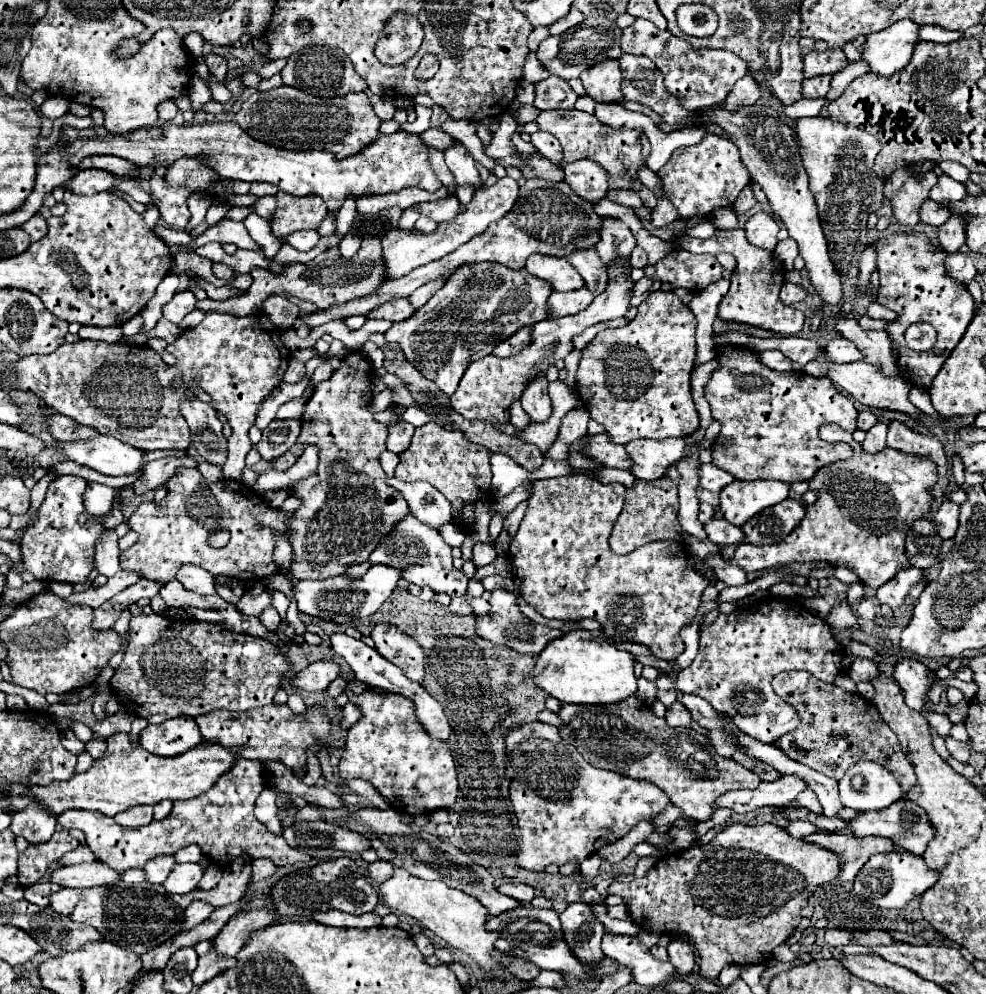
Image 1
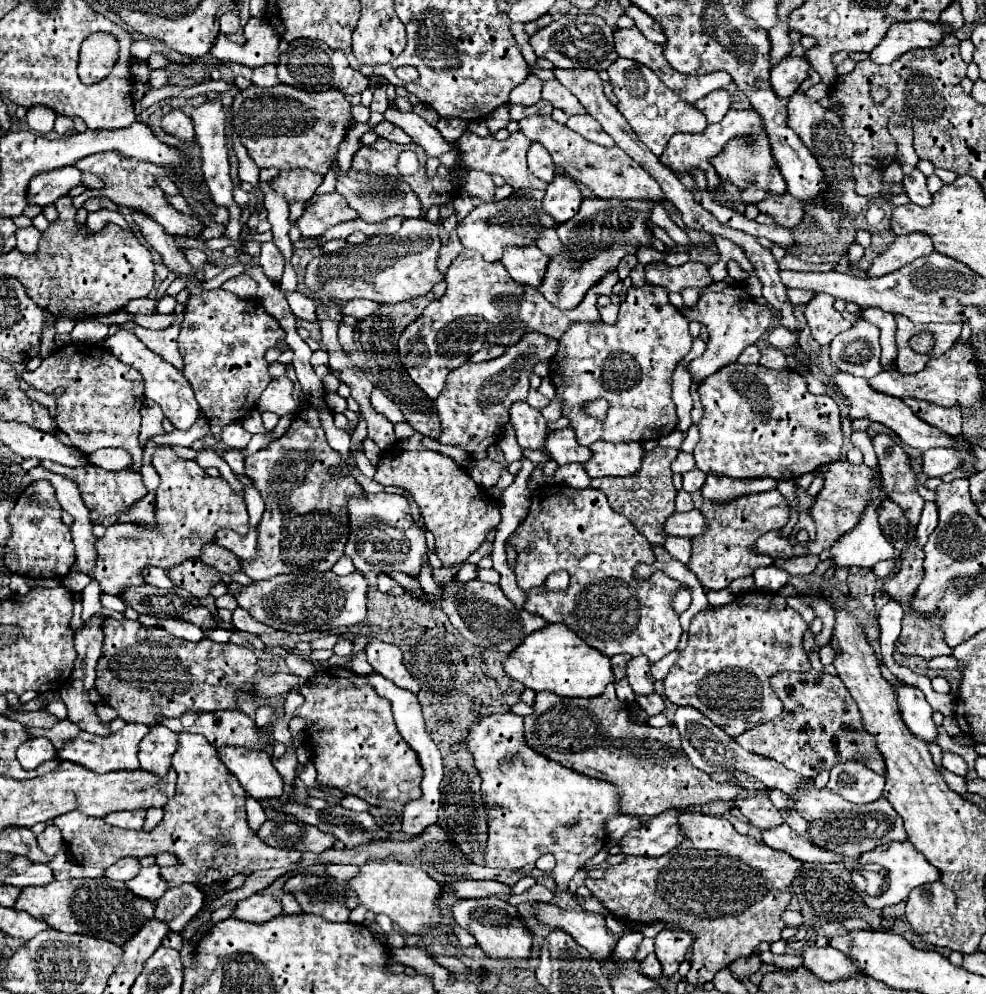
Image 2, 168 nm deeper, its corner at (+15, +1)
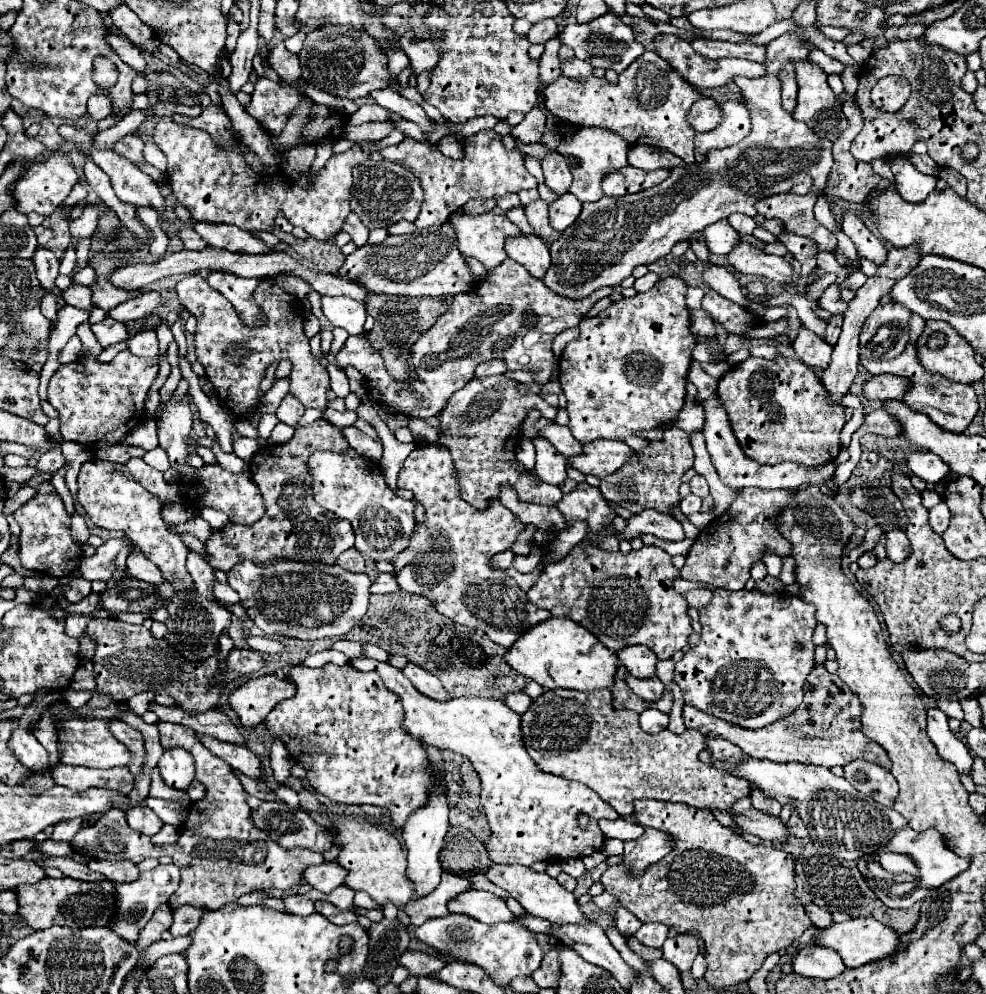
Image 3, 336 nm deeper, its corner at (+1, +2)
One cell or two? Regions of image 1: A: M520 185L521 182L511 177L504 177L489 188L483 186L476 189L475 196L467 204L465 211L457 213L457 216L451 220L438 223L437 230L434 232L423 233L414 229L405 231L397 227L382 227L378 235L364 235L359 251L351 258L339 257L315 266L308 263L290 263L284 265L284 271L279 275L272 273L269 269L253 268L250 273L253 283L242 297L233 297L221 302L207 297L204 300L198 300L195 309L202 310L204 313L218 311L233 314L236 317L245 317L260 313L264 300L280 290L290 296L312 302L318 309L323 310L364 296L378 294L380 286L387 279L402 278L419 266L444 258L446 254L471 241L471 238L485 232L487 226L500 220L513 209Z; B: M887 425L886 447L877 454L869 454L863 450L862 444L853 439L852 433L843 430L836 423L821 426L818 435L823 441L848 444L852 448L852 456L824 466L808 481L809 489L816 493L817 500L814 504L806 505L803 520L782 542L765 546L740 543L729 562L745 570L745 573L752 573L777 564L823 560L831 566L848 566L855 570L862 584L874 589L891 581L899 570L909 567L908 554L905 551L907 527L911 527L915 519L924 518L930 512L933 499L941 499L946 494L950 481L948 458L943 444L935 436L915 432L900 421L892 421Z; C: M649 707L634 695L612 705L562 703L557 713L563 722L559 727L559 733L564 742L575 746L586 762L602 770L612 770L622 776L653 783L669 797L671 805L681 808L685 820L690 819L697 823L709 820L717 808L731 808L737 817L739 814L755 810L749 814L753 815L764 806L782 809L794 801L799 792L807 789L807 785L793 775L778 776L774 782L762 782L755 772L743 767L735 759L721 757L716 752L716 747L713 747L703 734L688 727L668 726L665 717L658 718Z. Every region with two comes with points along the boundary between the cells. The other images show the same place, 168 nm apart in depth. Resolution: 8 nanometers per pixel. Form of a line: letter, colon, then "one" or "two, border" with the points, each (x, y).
A: two, border (378, 235), (377, 237), (382, 248), (381, 256), (384, 274), (388, 278)
B: two, border (886, 447), (926, 457), (934, 464), (937, 478), (929, 488), (932, 499)
C: two, border (761, 782), (751, 788), (726, 791), (713, 803), (714, 809)

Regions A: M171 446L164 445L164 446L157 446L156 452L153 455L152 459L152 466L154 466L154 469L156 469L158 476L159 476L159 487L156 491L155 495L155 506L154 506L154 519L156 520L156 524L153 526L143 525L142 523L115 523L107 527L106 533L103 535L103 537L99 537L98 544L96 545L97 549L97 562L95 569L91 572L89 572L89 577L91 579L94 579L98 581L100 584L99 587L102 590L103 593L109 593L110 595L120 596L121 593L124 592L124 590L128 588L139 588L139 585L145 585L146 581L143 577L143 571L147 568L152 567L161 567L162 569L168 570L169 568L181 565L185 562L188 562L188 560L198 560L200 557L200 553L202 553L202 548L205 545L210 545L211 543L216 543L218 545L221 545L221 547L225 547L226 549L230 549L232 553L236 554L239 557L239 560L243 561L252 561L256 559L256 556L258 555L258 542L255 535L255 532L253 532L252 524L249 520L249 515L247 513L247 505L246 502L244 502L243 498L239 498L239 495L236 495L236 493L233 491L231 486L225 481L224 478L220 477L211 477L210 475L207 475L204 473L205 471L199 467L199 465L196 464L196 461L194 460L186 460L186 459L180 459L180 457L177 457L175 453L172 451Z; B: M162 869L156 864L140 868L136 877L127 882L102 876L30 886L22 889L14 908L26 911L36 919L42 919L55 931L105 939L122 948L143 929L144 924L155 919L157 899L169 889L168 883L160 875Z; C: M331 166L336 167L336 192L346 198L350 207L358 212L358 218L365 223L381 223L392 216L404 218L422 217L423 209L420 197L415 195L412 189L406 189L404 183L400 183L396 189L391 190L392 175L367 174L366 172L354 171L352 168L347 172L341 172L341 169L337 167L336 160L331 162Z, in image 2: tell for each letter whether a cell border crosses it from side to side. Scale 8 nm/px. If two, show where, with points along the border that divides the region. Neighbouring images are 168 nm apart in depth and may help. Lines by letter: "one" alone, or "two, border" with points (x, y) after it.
A: two, border (252, 529), (247, 535), (240, 535), (228, 529), (220, 529), (214, 535), (215, 542)
B: two, border (126, 882), (125, 884), (135, 894), (143, 898), (156, 900)
C: one

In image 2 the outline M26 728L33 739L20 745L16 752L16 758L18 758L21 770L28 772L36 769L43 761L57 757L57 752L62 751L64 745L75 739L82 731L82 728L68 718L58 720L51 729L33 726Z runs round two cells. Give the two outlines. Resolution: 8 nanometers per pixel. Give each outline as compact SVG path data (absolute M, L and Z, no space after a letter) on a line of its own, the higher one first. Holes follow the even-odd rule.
M68 718L64 720L58 720L57 724L51 729L42 729L33 726L28 726L26 728L33 738L45 736L49 738L50 741L53 741L54 748L57 749L57 752L62 751L64 745L66 745L68 741L75 739L76 736L82 731L82 728L79 728L77 724L74 724L74 722L70 721Z
M45 736L33 738L31 741L23 743L16 752L21 770L28 772L36 769L43 761L49 761L53 757L57 757L57 749L54 748L53 741Z

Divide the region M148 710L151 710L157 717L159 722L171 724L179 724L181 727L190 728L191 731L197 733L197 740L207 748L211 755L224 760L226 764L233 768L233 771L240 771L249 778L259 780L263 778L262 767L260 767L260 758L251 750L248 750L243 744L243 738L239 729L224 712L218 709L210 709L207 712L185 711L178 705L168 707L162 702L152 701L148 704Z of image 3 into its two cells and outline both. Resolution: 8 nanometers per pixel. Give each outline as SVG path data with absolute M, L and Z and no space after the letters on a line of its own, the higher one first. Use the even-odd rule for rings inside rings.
M152 701L148 704L159 722L179 724L181 727L190 728L194 733L214 737L221 742L243 745L243 738L239 729L224 712L210 709L207 712L185 711L178 705L168 707L162 702Z
M197 734L196 738L211 755L224 760L226 764L233 768L234 772L240 771L249 778L256 778L256 780L263 778L260 758L244 745L221 742L214 737L202 734Z

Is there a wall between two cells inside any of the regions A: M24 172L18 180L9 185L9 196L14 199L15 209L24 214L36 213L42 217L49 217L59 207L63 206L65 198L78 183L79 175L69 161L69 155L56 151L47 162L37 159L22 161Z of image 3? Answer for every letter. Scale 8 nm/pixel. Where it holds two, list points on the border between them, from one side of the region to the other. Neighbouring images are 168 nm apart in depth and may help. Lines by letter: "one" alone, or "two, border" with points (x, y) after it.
A: one

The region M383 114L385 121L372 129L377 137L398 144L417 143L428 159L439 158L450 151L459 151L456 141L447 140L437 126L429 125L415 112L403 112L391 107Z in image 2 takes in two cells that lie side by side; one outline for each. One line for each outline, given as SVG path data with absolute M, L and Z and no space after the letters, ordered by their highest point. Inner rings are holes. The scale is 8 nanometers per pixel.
M391 107L383 114L386 121L399 125L408 136L412 137L413 143L417 143L425 151L428 159L439 158L450 151L459 151L456 141L447 140L437 126L429 125L415 112L403 112Z
M382 121L379 125L375 125L372 129L377 137L382 137L383 139L388 139L398 144L409 144L413 143L412 137L408 136L408 133L404 132L399 125L391 123L389 121Z

